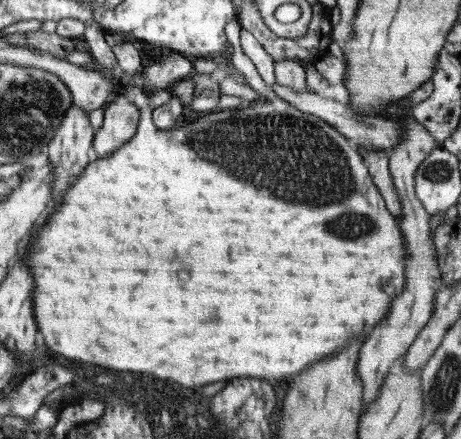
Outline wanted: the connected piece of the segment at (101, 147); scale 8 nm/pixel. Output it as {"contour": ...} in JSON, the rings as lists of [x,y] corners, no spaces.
{"contour":[[[122,94],[105,105],[103,124],[95,134],[92,145],[97,158],[108,156],[136,134],[140,108]]]}

